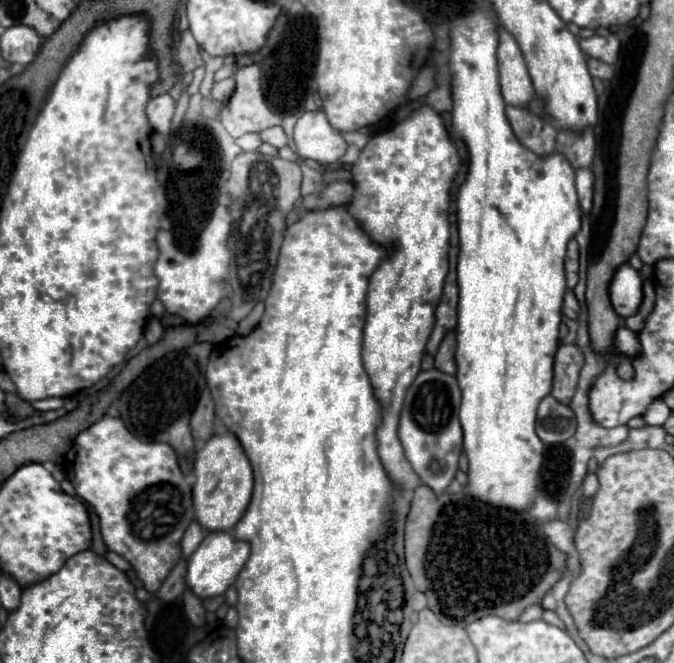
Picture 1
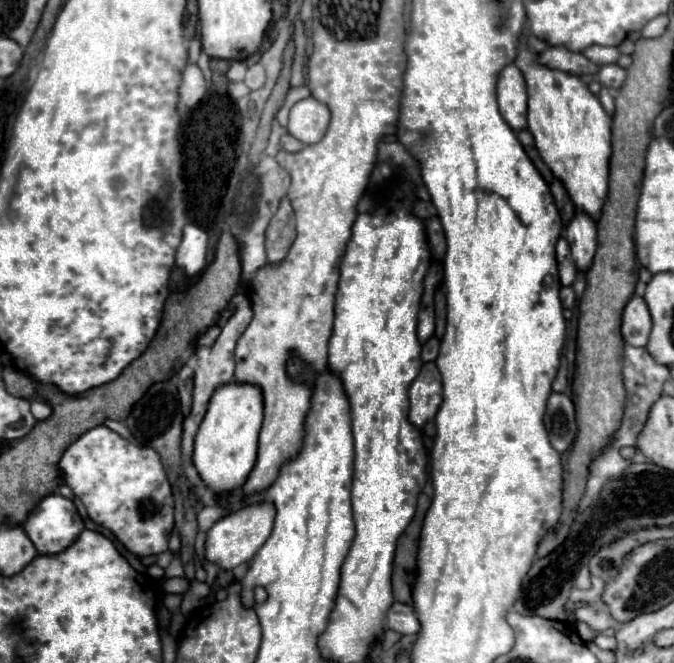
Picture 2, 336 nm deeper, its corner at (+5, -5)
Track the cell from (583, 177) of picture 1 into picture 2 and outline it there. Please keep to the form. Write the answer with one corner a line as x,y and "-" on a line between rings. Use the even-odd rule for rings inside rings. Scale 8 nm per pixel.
576,213
566,227
566,239
572,249
572,257
580,271
588,271
596,253
596,223
584,215

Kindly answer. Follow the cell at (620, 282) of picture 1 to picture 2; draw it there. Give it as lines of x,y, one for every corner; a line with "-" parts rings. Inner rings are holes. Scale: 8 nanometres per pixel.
632,297
624,307
622,315
622,337
628,345
644,347
648,343
648,335
652,329
652,317
648,305
642,297

